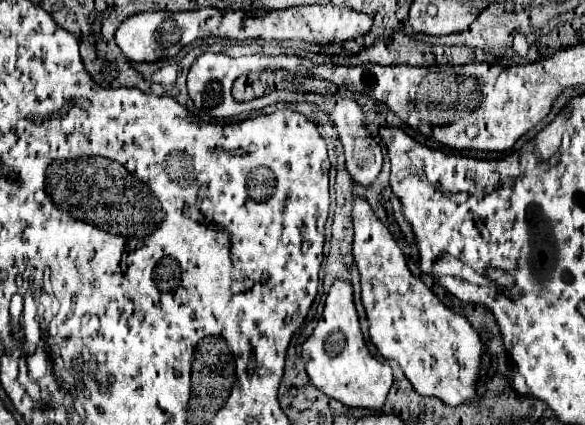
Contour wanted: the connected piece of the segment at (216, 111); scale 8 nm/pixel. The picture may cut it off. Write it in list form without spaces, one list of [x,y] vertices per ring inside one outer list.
[[[204,52],[200,54],[192,66],[190,72],[186,76],[186,86],[188,86],[188,94],[194,100],[196,108],[214,116],[214,118],[226,118],[226,116],[236,116],[240,112],[248,112],[248,110],[256,110],[256,108],[264,108],[268,104],[264,102],[246,102],[240,104],[232,98],[230,90],[232,90],[232,82],[246,72],[254,72],[256,64],[264,64],[264,56],[244,56],[244,58],[230,58],[222,52],[212,54],[212,52]]]

